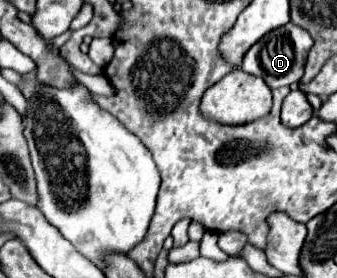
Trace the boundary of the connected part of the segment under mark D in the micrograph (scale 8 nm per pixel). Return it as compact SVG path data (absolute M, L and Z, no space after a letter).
M289 22L285 26L279 26L271 32L267 32L261 40L257 40L243 56L241 70L245 70L247 74L253 74L253 76L261 76L267 82L267 86L273 90L279 86L291 86L293 82L301 80L303 66L305 66L311 46L313 46L311 34L307 30L303 30L301 26Z

